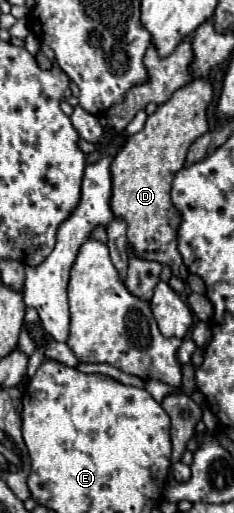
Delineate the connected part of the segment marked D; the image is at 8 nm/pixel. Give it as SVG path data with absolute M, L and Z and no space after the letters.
M195 78L191 84L179 88L171 100L161 104L157 112L147 118L141 132L127 138L111 166L111 210L117 218L127 222L129 244L135 248L137 256L169 264L175 274L179 274L179 266L183 264L177 250L177 226L181 224L181 214L177 214L169 190L173 174L185 164L189 146L209 130L207 108L211 100L213 86L207 78Z

